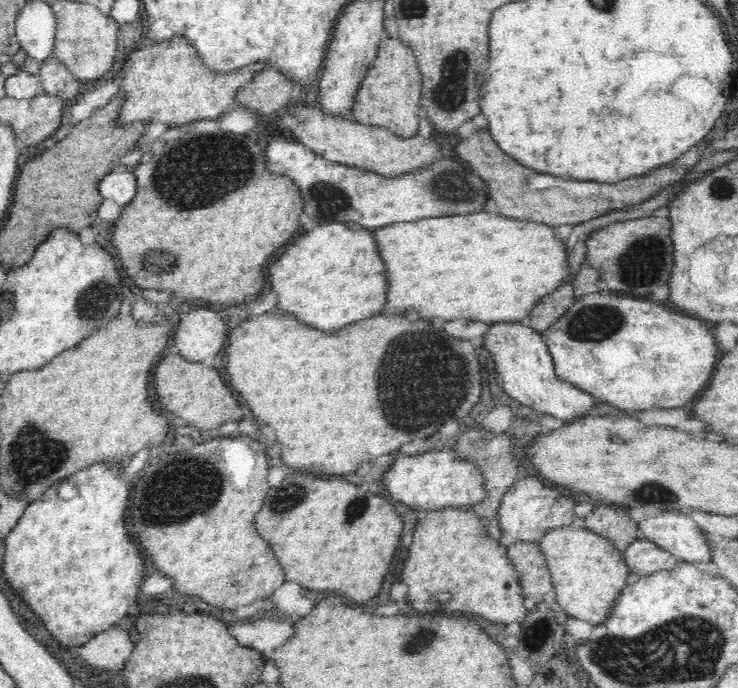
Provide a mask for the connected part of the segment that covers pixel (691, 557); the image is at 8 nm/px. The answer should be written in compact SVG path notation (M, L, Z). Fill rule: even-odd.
M663 511L656 517L637 523L644 538L670 552L680 562L710 563L712 549L706 533L691 519L675 511Z

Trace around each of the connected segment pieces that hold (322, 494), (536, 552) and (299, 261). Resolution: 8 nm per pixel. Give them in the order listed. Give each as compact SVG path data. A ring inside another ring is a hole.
M289 470L287 472L288 474L286 474L285 479L279 486L269 489L262 508L258 510L258 514L254 518L254 524L256 529L258 529L258 533L264 537L264 540L268 541L268 547L272 549L277 560L284 568L285 582L298 582L298 584L310 588L312 592L335 592L340 597L350 600L349 603L351 605L352 600L354 602L368 602L374 596L378 596L382 590L388 570L397 568L392 564L392 558L401 551L398 542L400 542L400 536L402 536L402 530L404 530L404 524L402 523L402 517L396 512L396 506L394 506L393 501L385 493L376 491L368 482L358 485L338 477L314 476L314 474L308 474L308 472L304 471L302 471L302 474L300 472L292 474L292 471Z
M518 541L507 549L525 600L532 598L538 606L553 587L546 556L537 541Z
M350 222L316 226L300 240L286 246L282 252L284 254L280 254L276 262L268 266L268 274L265 276L266 289L271 289L278 297L273 311L290 313L310 327L330 332L387 311L386 265L378 253L378 243L372 229Z

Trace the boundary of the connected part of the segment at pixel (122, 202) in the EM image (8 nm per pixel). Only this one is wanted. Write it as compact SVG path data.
M119 168L112 173L107 173L102 180L100 180L99 191L102 198L112 200L121 207L130 204L136 196L138 188L138 181L134 170L127 170Z

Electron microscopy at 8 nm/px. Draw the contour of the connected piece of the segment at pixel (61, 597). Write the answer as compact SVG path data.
M116 463L94 464L54 484L38 502L26 507L18 524L5 538L2 570L8 585L33 612L42 616L46 629L60 646L84 644L112 625L120 624L130 605L137 602L140 585L144 583L146 559L126 528L130 481L122 477L122 468Z

